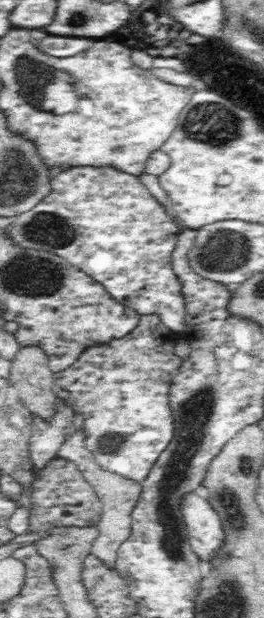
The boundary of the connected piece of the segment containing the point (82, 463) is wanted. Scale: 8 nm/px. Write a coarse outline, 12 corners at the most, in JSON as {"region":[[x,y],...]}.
{"region":[[75,432],[59,457],[76,464],[103,509],[91,553],[114,570],[141,483],[103,470]]}

